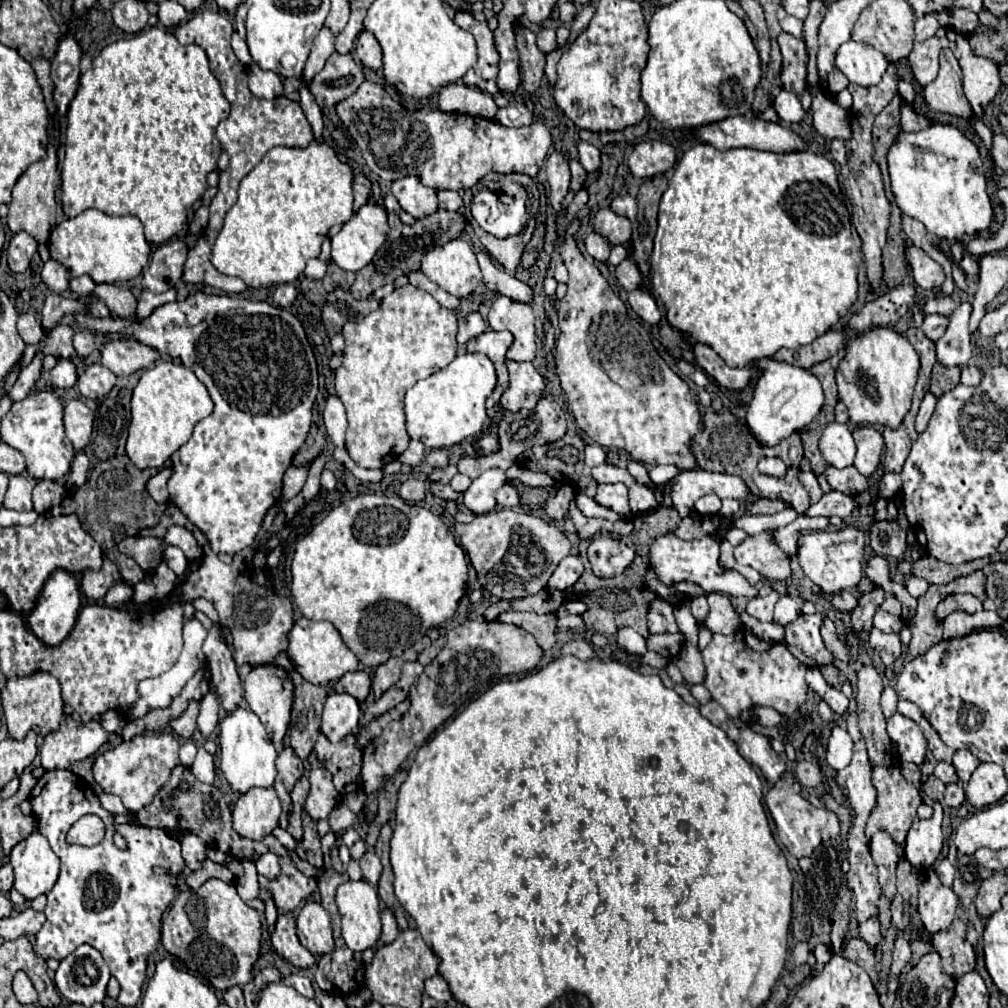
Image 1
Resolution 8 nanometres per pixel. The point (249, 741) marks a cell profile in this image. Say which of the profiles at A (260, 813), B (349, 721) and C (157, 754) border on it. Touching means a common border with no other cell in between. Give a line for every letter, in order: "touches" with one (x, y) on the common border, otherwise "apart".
A: touches (257, 786)
B: apart
C: apart

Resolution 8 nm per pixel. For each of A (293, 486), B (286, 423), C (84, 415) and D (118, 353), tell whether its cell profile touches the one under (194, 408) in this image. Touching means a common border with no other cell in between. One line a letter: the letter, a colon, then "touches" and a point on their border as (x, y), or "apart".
A: apart
B: touches (207, 392)
C: apart
D: touches (151, 365)

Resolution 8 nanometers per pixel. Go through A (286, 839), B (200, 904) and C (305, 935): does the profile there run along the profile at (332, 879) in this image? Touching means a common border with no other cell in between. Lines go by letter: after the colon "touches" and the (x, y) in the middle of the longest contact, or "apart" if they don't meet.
A: apart
B: apart
C: touches (324, 908)

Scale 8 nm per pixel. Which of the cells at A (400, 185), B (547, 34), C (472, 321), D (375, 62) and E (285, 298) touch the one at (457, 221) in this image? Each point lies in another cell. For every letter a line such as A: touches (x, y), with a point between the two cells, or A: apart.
A: touches (427, 214)
B: apart
C: apart
D: apart
E: apart

